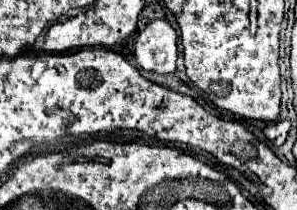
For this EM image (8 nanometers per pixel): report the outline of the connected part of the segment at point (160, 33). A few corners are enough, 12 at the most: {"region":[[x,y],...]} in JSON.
{"region":[[164,19],[136,39],[140,69],[174,73],[178,37]]}

